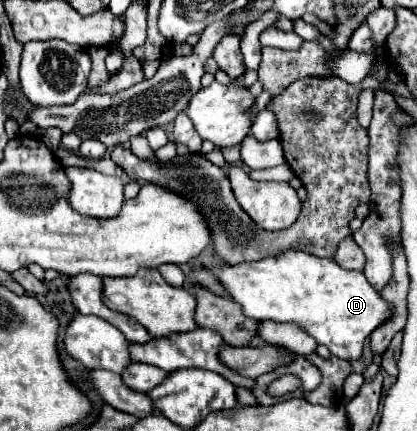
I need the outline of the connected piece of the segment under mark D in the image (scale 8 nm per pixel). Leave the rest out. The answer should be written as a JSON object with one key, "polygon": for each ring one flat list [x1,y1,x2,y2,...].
{"polygon":[[289,249,253,263,207,267,207,271,225,287,229,297,241,305,245,317,297,323,317,343,345,361,361,359,365,339,391,313,389,305,369,281,365,281,361,271,343,269,331,257,313,257,305,251]]}

